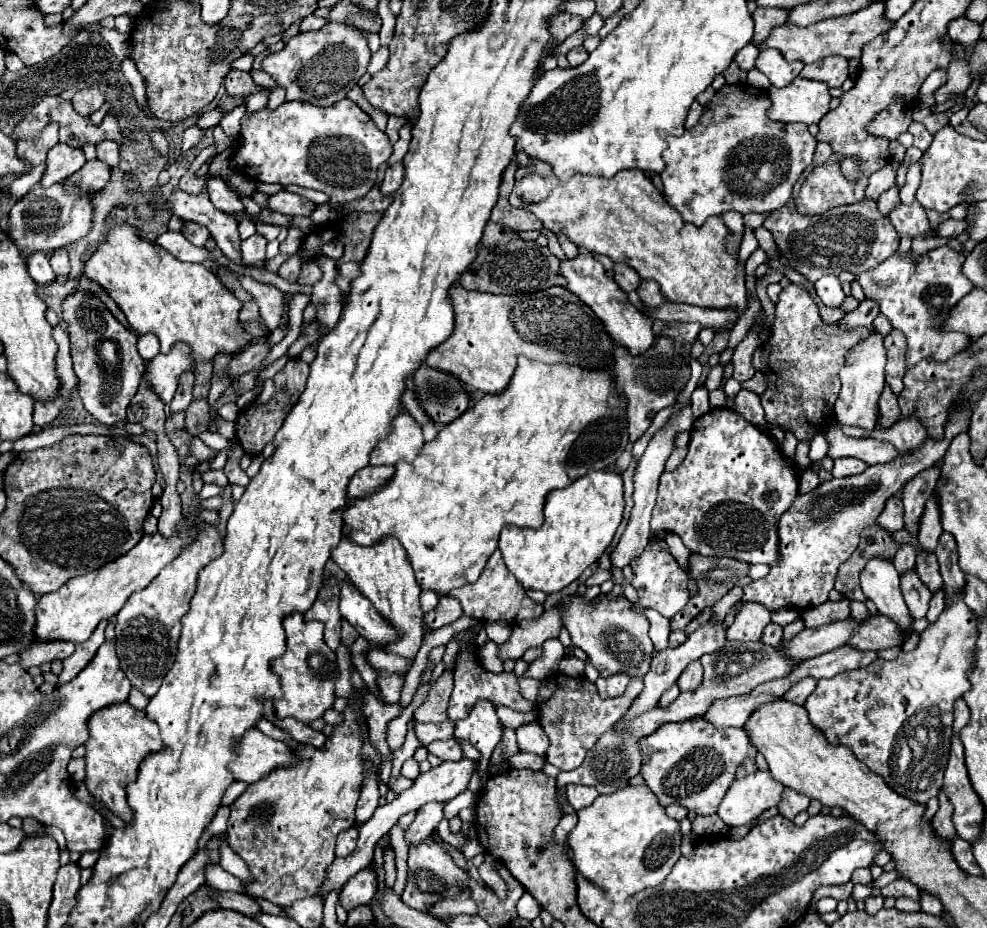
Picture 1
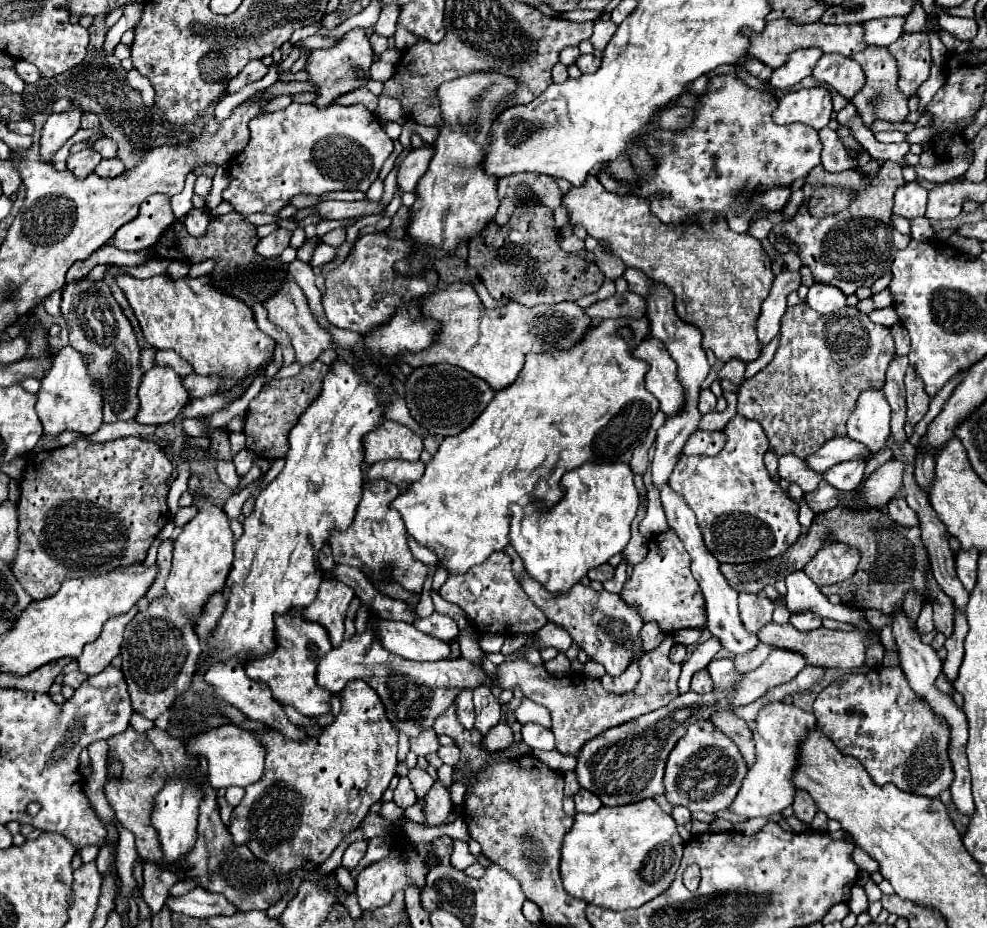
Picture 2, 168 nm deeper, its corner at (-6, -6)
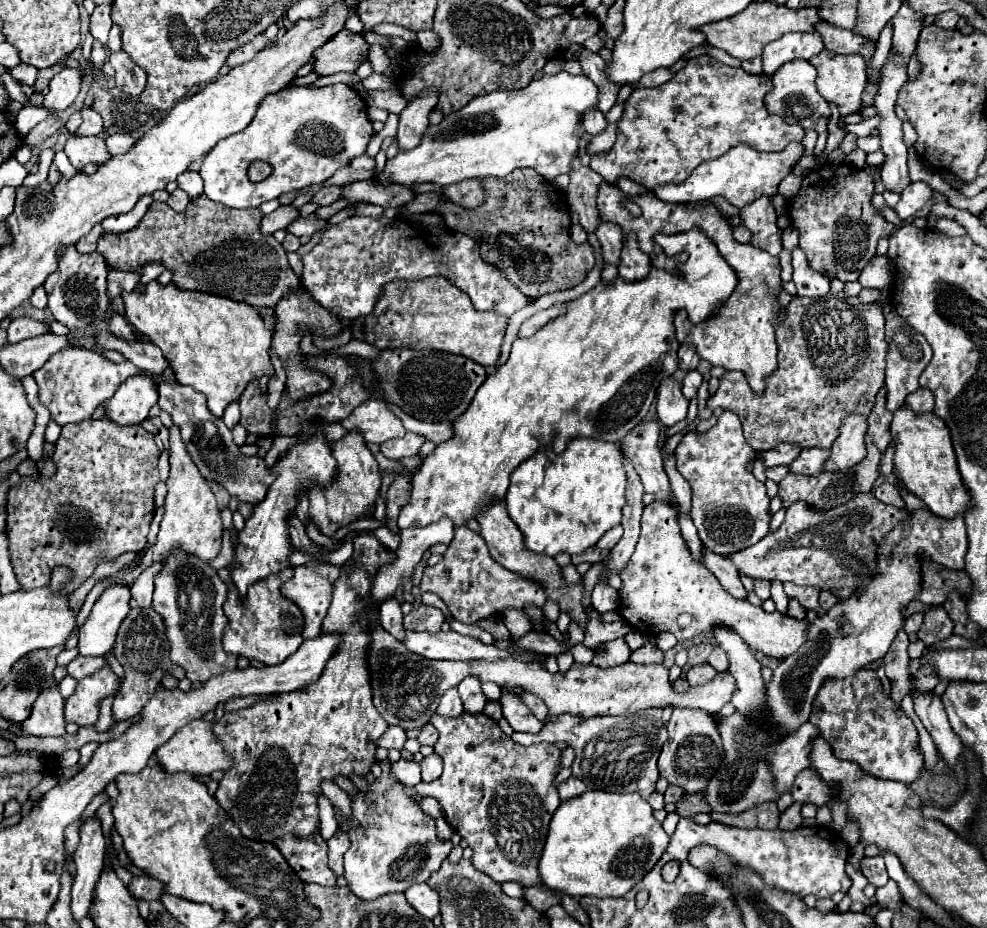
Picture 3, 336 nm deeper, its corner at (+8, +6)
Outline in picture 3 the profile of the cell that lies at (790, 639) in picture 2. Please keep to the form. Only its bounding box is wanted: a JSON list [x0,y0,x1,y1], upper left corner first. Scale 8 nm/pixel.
[620,501,806,659]

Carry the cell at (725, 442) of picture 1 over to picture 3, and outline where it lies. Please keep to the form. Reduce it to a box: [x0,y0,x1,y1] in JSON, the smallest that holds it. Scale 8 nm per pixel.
[676,411,770,555]

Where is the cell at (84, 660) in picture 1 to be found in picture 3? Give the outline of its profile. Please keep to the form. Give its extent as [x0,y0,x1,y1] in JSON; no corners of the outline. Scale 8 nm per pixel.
[78,585,130,657]

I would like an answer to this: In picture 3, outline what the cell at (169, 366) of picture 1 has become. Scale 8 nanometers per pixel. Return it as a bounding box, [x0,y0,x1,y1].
[102,377,158,425]

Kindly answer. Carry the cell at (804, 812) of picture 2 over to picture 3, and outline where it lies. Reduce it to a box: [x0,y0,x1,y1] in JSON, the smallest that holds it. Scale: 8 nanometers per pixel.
[792,769,832,807]

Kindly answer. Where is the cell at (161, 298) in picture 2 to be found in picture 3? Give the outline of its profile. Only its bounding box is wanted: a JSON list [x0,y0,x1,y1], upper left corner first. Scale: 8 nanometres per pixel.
[122,281,274,417]

